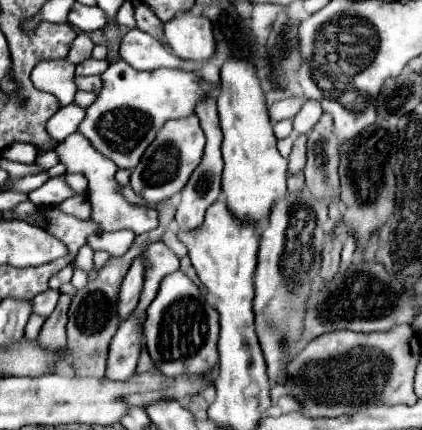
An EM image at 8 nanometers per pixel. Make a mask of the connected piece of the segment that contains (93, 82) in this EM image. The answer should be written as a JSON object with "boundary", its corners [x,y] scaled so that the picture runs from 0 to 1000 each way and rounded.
{"boundary":[[[175,177],[175,195],[185,209],[204,209],[204,214],[237,214],[242,205],[237,177]]]}

